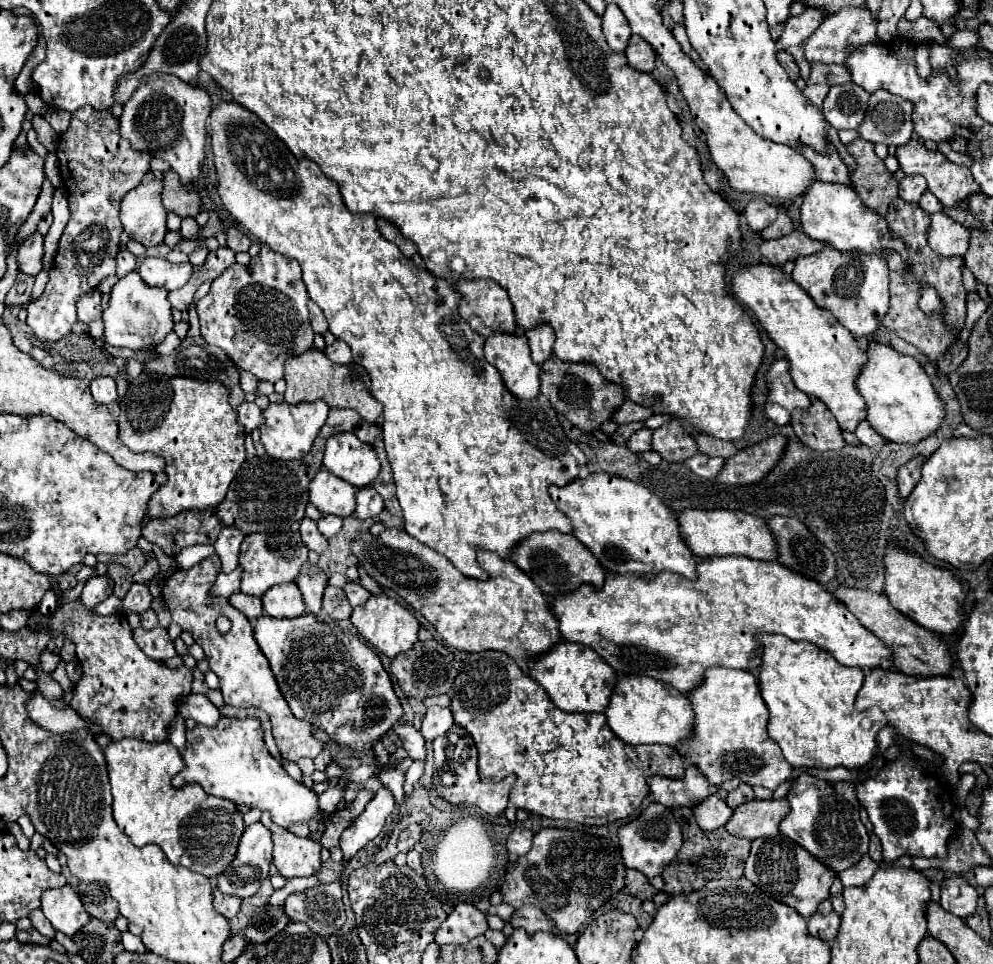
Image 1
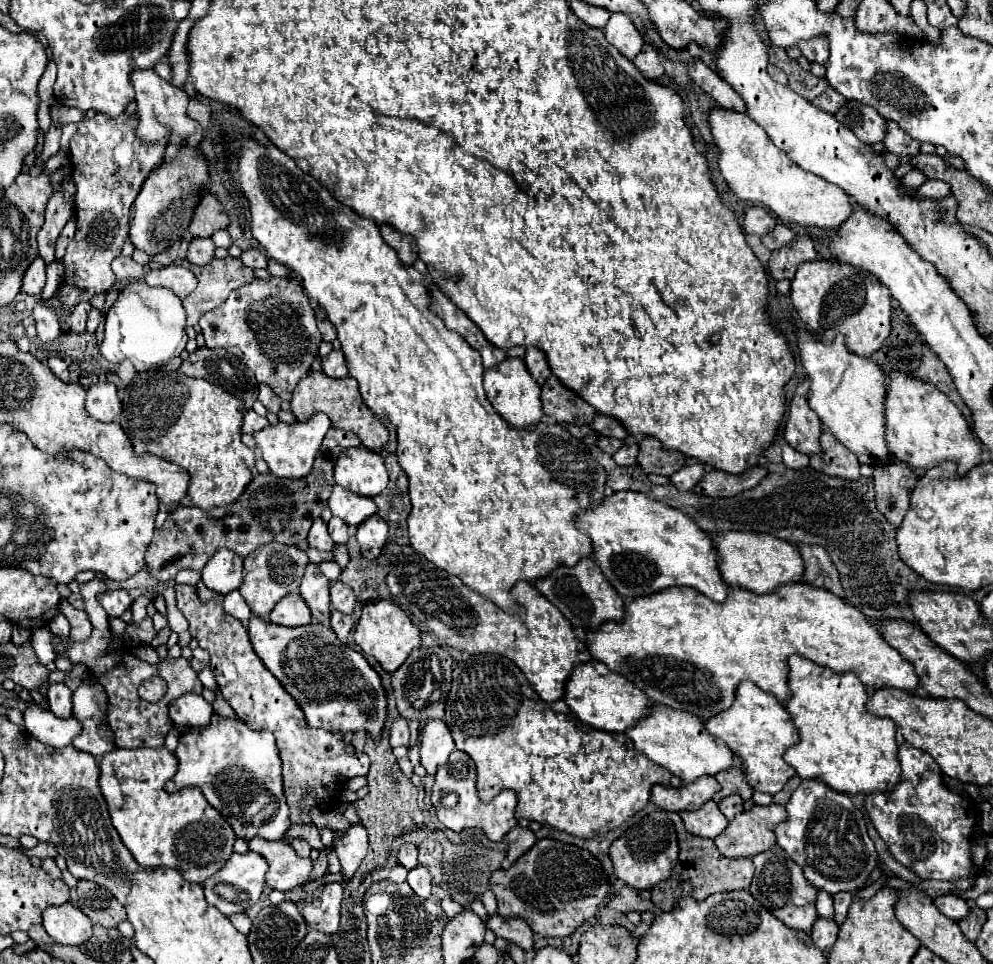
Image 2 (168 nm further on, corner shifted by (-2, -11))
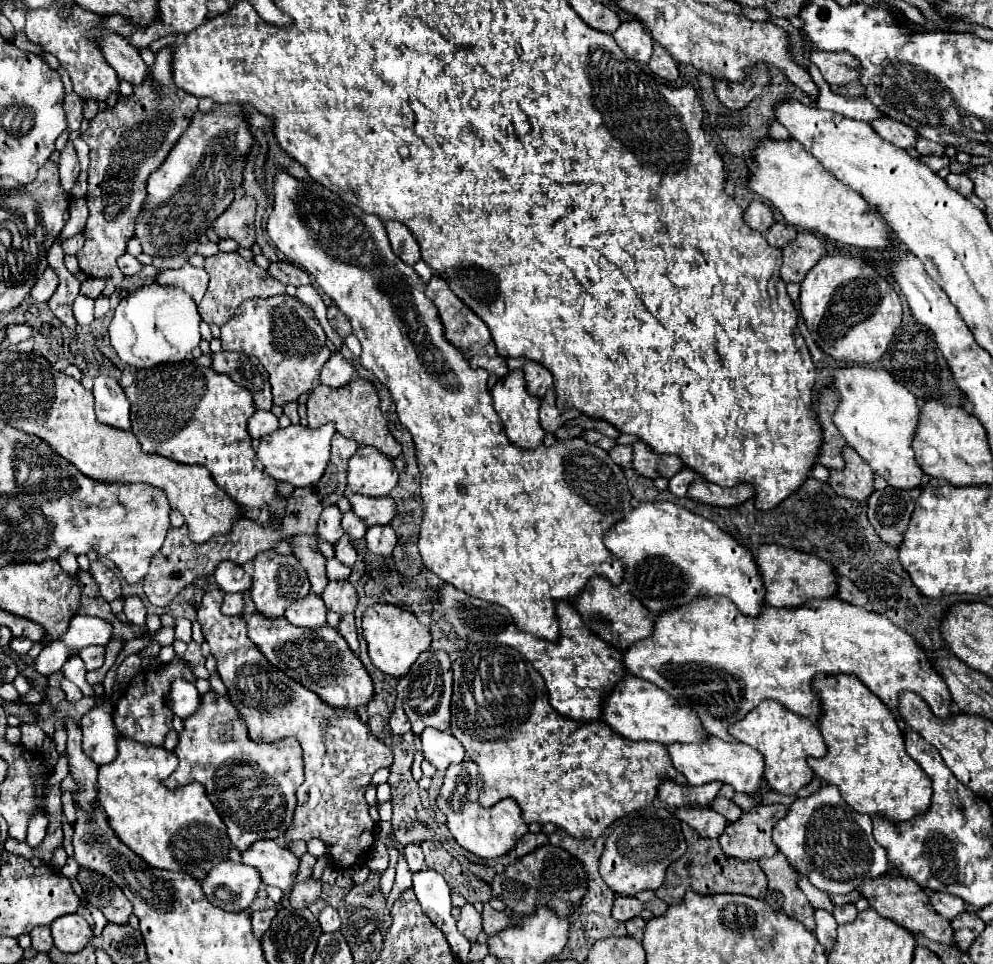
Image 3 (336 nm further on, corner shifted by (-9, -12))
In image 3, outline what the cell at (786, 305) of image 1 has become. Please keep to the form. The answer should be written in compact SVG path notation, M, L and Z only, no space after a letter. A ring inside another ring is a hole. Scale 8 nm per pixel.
M836 367L834 387L840 393L838 407L832 415L834 425L856 449L856 453L896 489L912 489L922 481L922 469L914 461L910 441L918 421L916 397L904 389L886 369L880 367Z

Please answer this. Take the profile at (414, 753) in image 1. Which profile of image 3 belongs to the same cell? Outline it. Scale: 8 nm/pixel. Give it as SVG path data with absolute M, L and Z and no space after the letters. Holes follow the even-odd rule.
M398 703L394 707L394 713L390 715L390 727L392 727L394 735L404 735L410 731L410 721L408 721L402 705L398 705Z

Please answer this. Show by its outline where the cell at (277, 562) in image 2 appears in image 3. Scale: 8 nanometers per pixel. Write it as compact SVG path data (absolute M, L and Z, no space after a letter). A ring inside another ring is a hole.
M262 551L254 559L254 575L252 575L252 601L256 603L256 609L264 617L282 617L284 611L300 597L306 597L310 593L310 583L306 577L306 571L302 569L300 561L294 555L278 555L276 551Z

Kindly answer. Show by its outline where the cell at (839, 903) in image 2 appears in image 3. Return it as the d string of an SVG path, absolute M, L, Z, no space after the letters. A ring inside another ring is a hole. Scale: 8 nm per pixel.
M846 903L846 905L840 905L840 907L834 907L834 911L832 911L832 915L834 915L834 919L842 925L842 923L850 923L850 921L854 921L856 919L856 905L854 903Z

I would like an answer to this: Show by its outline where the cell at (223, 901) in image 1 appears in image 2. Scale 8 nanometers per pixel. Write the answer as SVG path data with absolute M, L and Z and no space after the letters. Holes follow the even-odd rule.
M233 914L233 916L229 916L229 920L233 922L233 926L235 926L241 934L247 934L249 928L251 928L251 920L247 918L247 914Z

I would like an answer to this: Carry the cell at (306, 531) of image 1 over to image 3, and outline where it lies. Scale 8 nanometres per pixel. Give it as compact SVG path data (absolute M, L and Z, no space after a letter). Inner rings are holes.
M330 505L330 509L324 509L324 513L318 521L318 537L336 545L340 541L340 537L344 535L344 531L340 527L340 519L342 519L342 513L338 511L336 505Z

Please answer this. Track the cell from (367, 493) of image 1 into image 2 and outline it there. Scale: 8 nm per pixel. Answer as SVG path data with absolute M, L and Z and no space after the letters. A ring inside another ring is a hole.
M371 516L357 526L357 542L361 544L363 554L379 556L387 542L387 524L381 516Z

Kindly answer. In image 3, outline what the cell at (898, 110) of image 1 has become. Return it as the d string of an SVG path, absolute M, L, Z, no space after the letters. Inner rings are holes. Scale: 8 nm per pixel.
M918 137L918 141L916 141L916 151L920 155L938 155L938 157L944 157L944 145L942 143L932 143L932 141L922 139L922 137Z

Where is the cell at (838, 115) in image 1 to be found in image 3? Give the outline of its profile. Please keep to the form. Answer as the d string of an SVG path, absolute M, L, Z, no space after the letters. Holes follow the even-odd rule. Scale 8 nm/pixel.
M880 117L878 121L870 121L872 129L886 141L890 141L892 145L896 147L914 147L914 141L916 141L916 133L914 129L910 129L908 125L900 123L900 121L894 121L890 117Z

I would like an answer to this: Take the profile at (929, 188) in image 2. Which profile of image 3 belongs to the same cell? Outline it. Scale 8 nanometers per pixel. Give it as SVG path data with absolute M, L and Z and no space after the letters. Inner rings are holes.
M950 173L950 175L946 177L946 183L948 183L952 189L956 189L958 193L962 193L964 197L972 193L972 181L970 181L968 177L964 177L964 175L954 175L954 173Z

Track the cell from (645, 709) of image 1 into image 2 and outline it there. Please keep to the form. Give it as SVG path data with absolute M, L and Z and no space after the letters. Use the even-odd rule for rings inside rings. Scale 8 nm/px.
M667 706L651 708L647 720L641 720L635 728L627 730L625 734L633 740L639 752L643 752L655 764L667 768L685 784L697 780L703 774L713 776L721 770L729 770L735 762L731 748L723 740L709 734L697 716L691 716L687 712L675 712Z

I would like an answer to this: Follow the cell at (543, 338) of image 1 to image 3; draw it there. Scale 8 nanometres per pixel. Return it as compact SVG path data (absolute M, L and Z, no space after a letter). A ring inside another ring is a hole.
M526 361L524 365L524 375L526 375L526 381L528 381L528 391L536 397L544 397L544 393L552 387L554 379L552 379L552 373L536 363L536 361Z

